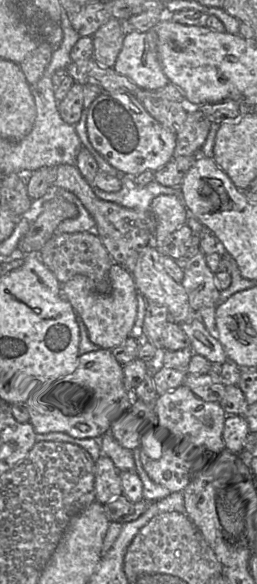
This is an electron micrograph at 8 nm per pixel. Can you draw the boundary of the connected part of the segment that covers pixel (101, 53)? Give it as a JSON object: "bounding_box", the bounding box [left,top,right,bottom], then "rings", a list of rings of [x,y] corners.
{"bounding_box":[92,17,124,67],"rings":[[[112,17],[92,36],[93,57],[102,66],[114,67],[121,51],[124,33],[121,21]]]}

